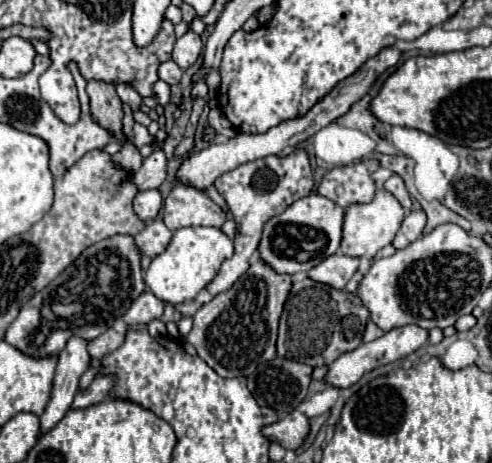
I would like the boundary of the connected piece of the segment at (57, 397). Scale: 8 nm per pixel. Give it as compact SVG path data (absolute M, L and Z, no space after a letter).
M71 337L65 349L59 353L51 399L45 407L45 413L41 415L41 435L49 433L71 409L73 397L79 389L79 377L89 367L89 361L91 357L87 353L87 341Z

